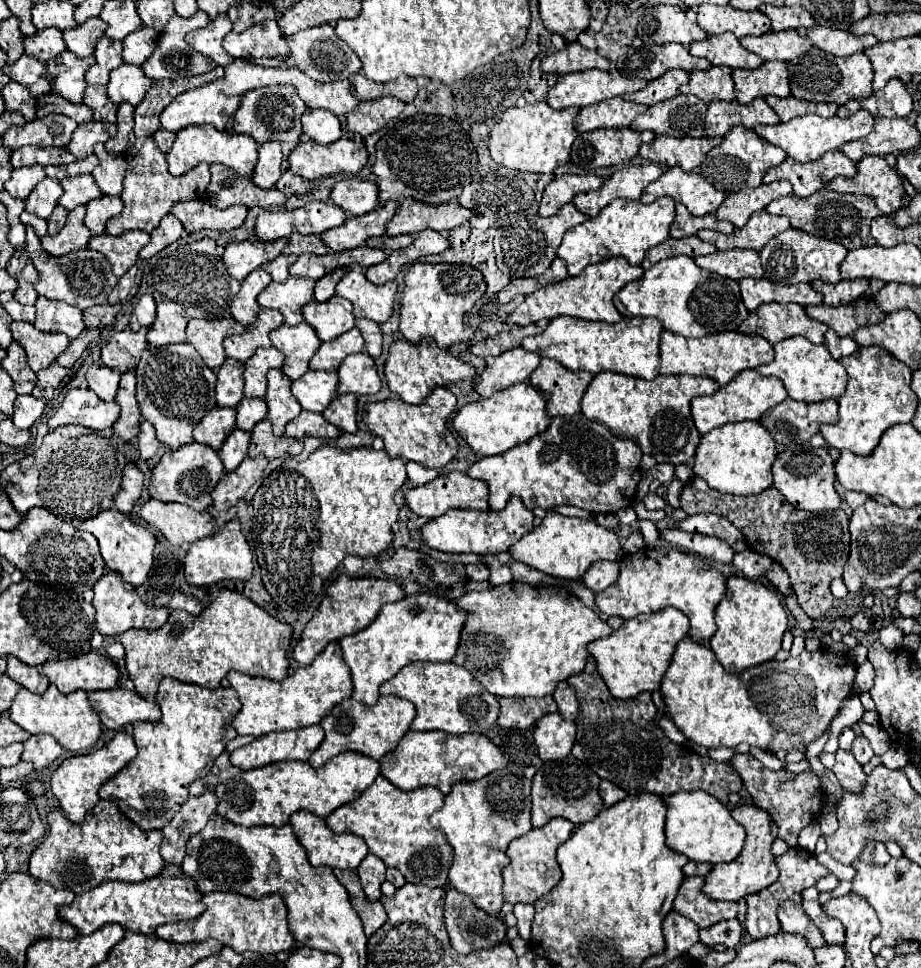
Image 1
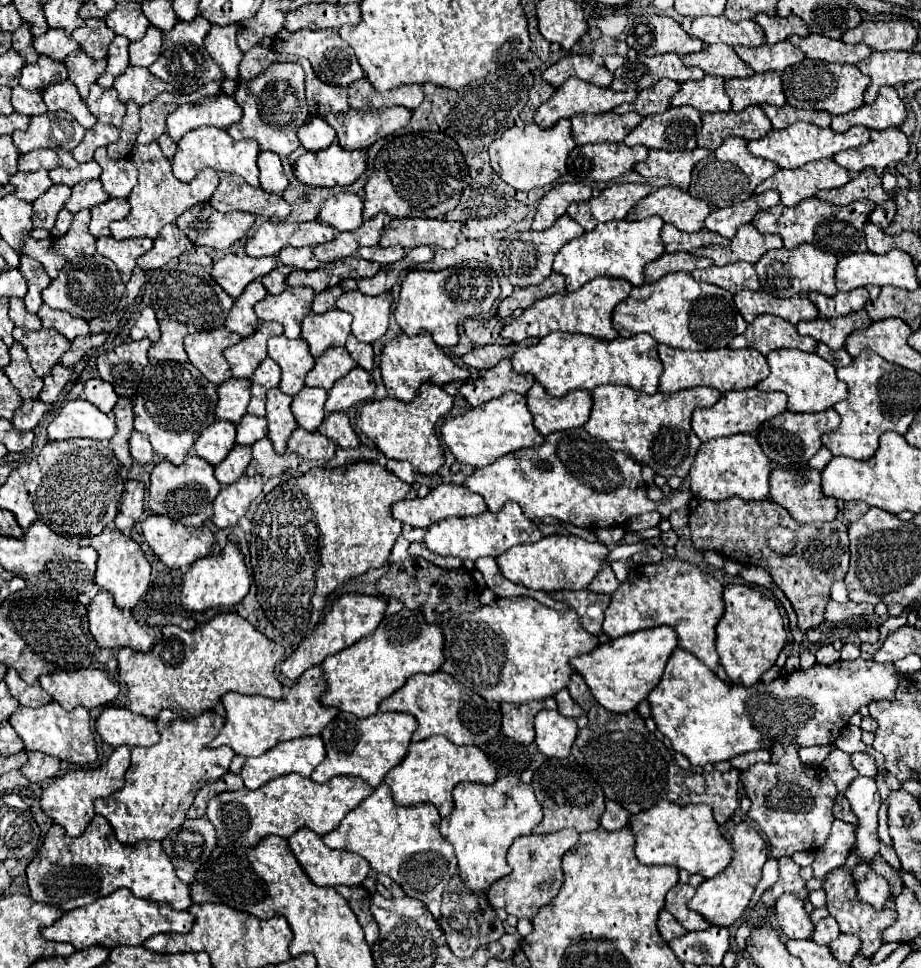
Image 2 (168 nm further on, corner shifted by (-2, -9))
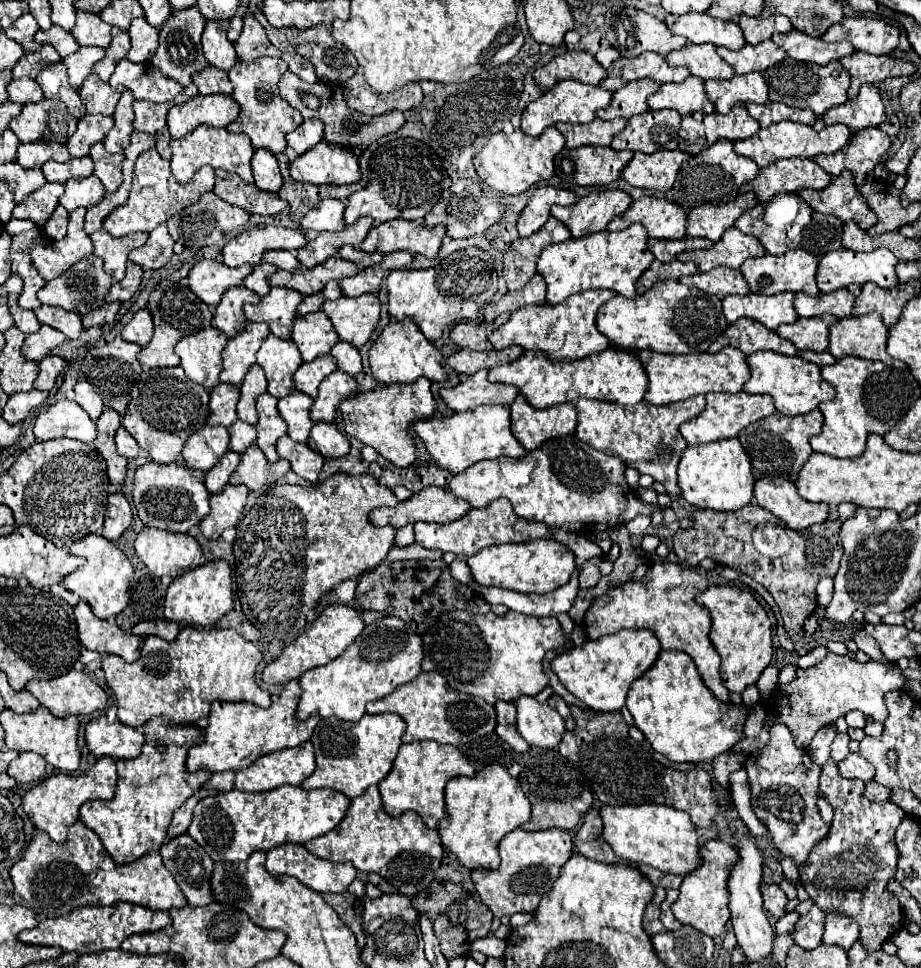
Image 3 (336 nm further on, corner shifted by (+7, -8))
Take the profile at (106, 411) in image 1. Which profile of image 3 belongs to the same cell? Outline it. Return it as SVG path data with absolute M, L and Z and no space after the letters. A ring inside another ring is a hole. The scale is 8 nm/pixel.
M64 399L38 415L34 435L38 441L70 437L90 445L96 439L96 423L76 401Z

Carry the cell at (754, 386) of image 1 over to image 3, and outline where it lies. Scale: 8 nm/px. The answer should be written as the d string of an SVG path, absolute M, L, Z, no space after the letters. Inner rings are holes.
M744 391L740 393L708 393L706 395L706 409L686 421L680 427L680 433L684 437L684 441L688 445L704 445L704 443L712 443L712 441L720 441L720 439L730 439L730 437L738 437L738 433L742 429L746 429L750 423L772 415L774 409L774 401L768 395L748 395Z

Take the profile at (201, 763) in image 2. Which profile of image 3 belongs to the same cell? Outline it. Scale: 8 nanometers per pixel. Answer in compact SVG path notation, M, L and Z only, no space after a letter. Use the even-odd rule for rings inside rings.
M178 725L178 727L168 727L166 735L162 737L162 741L158 741L158 733L152 735L146 731L146 743L142 747L142 753L134 759L120 759L116 761L118 765L118 787L116 787L116 795L110 801L88 801L80 807L80 821L90 827L102 841L104 849L108 851L108 855L118 863L132 863L136 859L140 859L142 855L146 855L148 851L158 851L166 839L166 829L170 825L172 813L174 809L178 809L180 805L184 805L184 801L194 795L204 781L210 777L208 771L198 771L198 773L188 773L186 771L186 755L188 749L196 743L202 741L204 731L198 727L186 727L186 725Z

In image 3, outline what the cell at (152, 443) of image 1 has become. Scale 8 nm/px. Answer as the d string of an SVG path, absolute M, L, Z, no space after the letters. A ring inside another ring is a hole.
M120 427L120 429L116 431L116 447L118 447L118 453L120 453L122 457L126 457L126 459L138 457L138 451L140 451L136 439L134 439L124 427Z

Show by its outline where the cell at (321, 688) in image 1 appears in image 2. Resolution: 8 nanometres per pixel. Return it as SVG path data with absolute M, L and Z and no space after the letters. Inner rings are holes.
M317 664L317 666L311 666L299 678L299 682L287 692L287 696L279 698L279 700L271 700L265 696L247 696L247 694L239 694L239 692L227 692L221 698L225 712L227 712L227 722L221 728L219 736L215 740L211 740L209 748L227 744L235 750L235 754L259 756L279 742L301 738L301 736L321 734L321 730L339 712L337 708L325 706L321 702L321 696L325 690L327 690L327 684L323 680L323 668L321 668L321 664Z

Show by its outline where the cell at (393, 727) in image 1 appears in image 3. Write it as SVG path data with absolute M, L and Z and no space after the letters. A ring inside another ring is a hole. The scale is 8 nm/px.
M394 713L364 715L356 723L336 717L320 719L310 739L316 751L316 771L300 787L306 791L330 787L350 799L362 795L370 785L378 785L390 773L398 747L402 745L404 729L404 719Z

